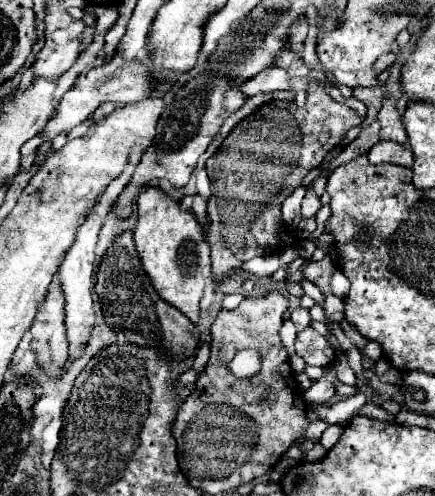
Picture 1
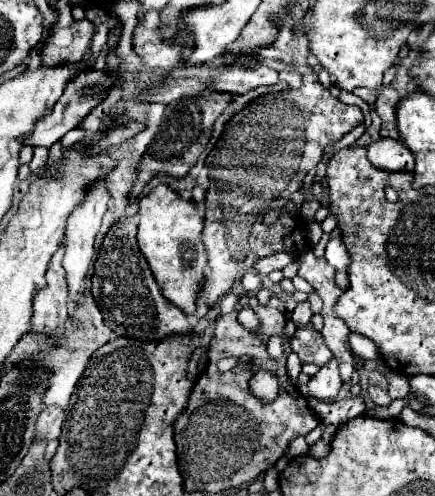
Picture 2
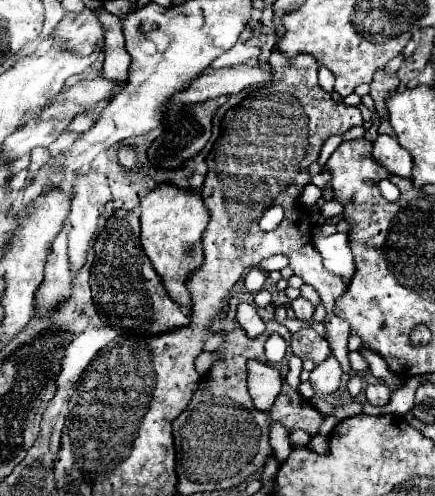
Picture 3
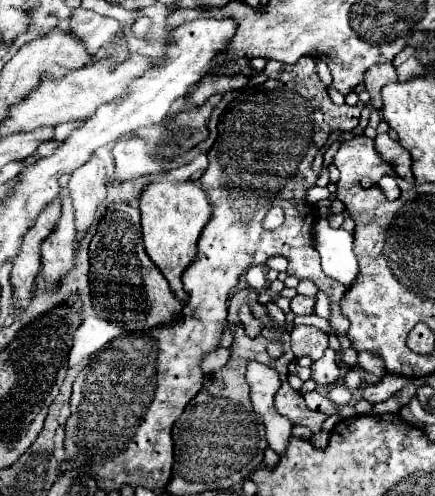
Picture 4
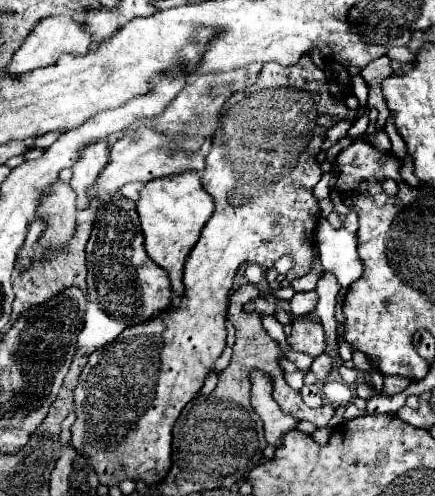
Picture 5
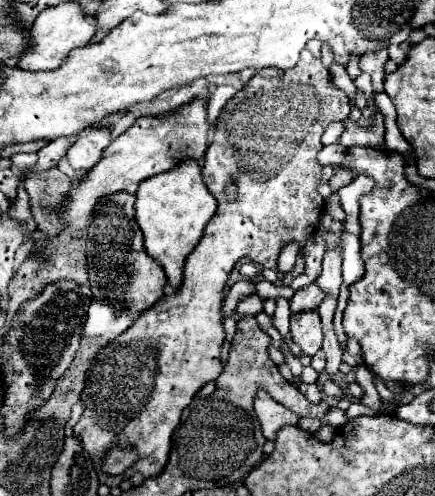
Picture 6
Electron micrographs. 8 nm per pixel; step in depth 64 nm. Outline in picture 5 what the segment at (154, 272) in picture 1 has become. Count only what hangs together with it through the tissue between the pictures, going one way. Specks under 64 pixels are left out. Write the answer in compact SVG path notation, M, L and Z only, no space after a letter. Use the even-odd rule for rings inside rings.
M190 170L190 172L180 172L174 176L164 176L148 182L140 190L140 200L138 200L138 216L140 216L140 226L144 232L144 246L148 256L162 268L166 268L170 276L172 290L182 296L182 268L192 252L194 244L200 238L200 232L206 224L206 220L214 214L214 200L212 196L202 188L200 174Z

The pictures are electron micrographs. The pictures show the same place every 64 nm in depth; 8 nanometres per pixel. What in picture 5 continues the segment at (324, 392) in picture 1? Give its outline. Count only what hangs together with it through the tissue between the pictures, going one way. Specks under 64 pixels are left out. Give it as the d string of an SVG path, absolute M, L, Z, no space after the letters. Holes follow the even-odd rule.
M328 354L316 356L314 362L312 362L312 366L310 366L310 370L316 374L318 380L326 380L326 376L328 376L330 370L332 370L332 366L330 366L330 356L328 356Z

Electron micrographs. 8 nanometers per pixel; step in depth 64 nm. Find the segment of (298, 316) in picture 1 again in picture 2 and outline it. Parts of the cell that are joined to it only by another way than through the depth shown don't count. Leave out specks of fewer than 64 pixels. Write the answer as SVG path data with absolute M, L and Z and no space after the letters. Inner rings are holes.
M298 302L296 308L292 310L292 316L290 316L290 320L294 324L308 324L310 318L312 318L312 308L308 302Z

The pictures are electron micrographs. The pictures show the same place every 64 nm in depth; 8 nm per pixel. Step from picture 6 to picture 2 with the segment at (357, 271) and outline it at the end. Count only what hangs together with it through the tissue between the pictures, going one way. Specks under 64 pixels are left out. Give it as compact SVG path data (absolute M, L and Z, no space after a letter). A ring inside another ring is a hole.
M336 236L336 238L330 238L330 240L328 240L324 260L326 260L334 270L340 270L340 272L346 272L346 270L348 270L348 266L350 266L350 254L348 254L344 242L342 242L342 236Z

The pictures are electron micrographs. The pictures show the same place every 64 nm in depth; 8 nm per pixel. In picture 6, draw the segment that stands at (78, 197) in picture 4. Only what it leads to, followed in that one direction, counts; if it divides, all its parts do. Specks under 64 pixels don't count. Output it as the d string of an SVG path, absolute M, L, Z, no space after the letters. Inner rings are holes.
M92 124L78 134L78 140L68 148L68 154L66 154L78 178L84 176L88 168L92 168L92 164L96 164L96 160L100 158L100 152L110 142L112 142L112 132L100 124Z

